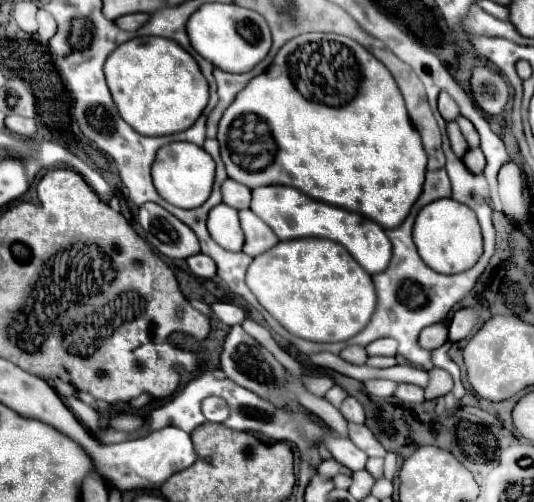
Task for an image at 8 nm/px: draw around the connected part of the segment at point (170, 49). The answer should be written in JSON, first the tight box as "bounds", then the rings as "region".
{"bounds":[106,37,208,135],"region":[[[134,37],[106,59],[106,83],[126,123],[142,135],[172,135],[194,125],[208,105],[208,81],[194,57],[172,39]]]}

